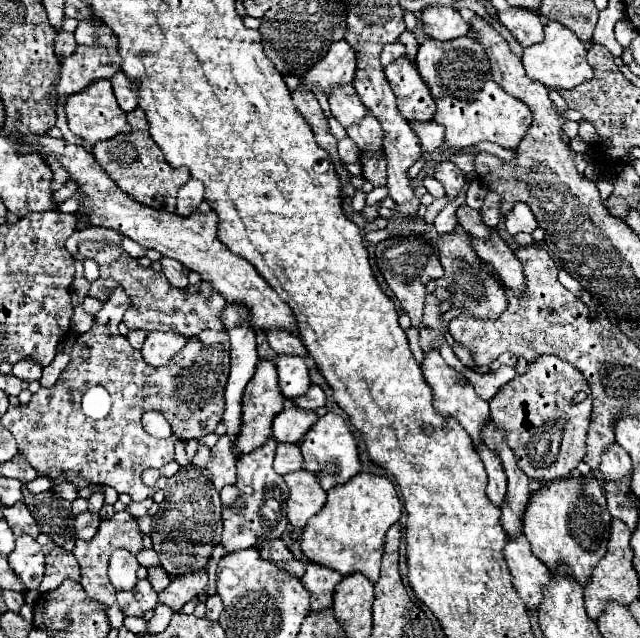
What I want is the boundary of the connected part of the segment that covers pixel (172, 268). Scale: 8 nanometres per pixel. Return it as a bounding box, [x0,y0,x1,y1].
[160,258,188,288]

